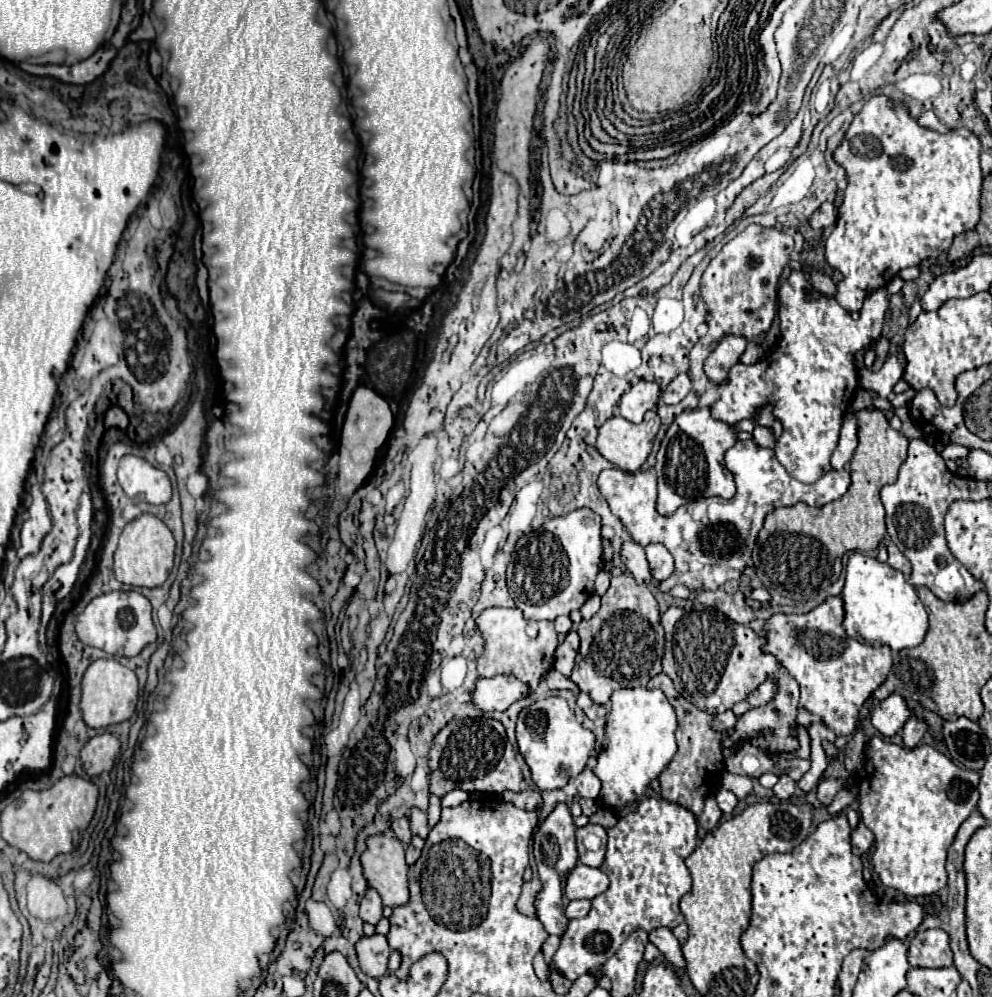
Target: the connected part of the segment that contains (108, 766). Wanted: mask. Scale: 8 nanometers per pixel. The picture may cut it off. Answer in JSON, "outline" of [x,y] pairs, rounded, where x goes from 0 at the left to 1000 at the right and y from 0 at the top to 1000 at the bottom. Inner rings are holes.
{"outline":[[[102,735],[96,737],[88,743],[88,747],[82,751],[82,763],[84,763],[84,771],[90,779],[102,777],[102,775],[110,775],[114,771],[116,759],[120,757],[120,741],[114,739],[112,735]]]}

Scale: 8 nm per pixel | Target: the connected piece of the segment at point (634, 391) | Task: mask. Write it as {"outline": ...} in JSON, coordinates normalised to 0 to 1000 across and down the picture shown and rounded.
{"outline":[[[644,382],[640,384],[624,402],[626,418],[630,418],[636,424],[646,424],[648,416],[662,408],[666,398],[666,390],[662,384]]]}

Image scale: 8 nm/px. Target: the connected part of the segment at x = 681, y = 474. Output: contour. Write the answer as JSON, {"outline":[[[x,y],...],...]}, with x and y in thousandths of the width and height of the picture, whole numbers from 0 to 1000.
{"outline":[[[693,410],[680,418],[672,430],[664,454],[662,454],[662,484],[664,501],[662,513],[666,517],[676,517],[682,509],[711,501],[711,498],[729,498],[737,501],[741,496],[741,482],[735,470],[731,468],[731,452],[743,444],[743,430],[731,422],[719,420],[717,410]]]}

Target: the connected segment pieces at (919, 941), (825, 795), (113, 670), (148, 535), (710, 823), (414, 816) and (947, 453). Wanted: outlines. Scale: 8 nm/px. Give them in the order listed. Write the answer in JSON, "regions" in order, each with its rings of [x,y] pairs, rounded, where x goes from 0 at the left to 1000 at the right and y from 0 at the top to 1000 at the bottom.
{"regions":[[[[951,932],[926,934],[916,946],[914,964],[918,970],[959,970],[961,956],[957,938]]],[[[830,781],[828,785],[826,785],[826,789],[824,789],[824,801],[830,805],[830,807],[836,807],[838,803],[840,803],[840,799],[842,799],[842,795],[848,791],[848,783],[844,783],[844,781]]],[[[98,661],[84,677],[84,699],[82,699],[82,715],[90,729],[106,731],[116,725],[124,725],[136,713],[136,705],[140,699],[138,679],[132,671],[124,669],[116,661]]],[[[146,515],[126,527],[120,541],[120,549],[116,553],[114,573],[118,583],[124,587],[154,591],[164,587],[166,581],[170,579],[170,573],[174,569],[174,559],[176,559],[176,541],[172,533],[162,521]]],[[[713,799],[713,801],[711,801],[711,811],[709,811],[709,815],[705,817],[705,821],[703,821],[705,827],[707,827],[711,834],[719,834],[719,831],[723,829],[725,821],[727,821],[727,813],[725,813],[725,809],[723,809],[721,799]]],[[[414,811],[412,823],[414,823],[414,834],[416,834],[416,838],[422,838],[424,842],[430,842],[430,838],[432,838],[430,817],[428,817],[426,813],[422,813],[422,811]]],[[[951,446],[951,450],[947,452],[947,456],[951,460],[971,460],[975,458],[977,450],[975,448],[969,448],[969,446]]]]}

